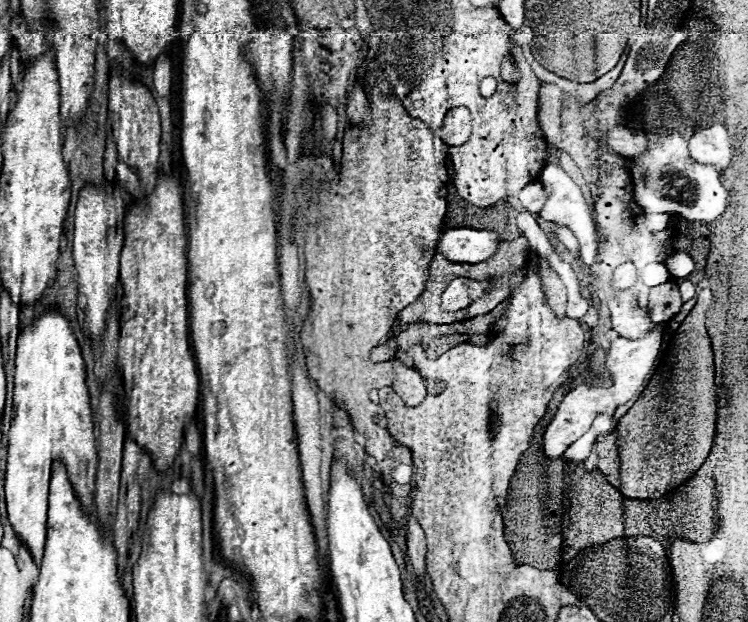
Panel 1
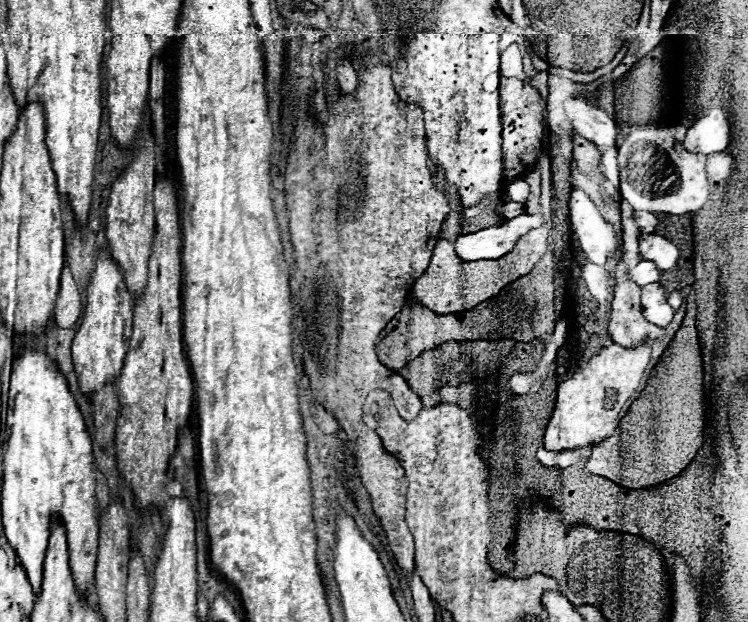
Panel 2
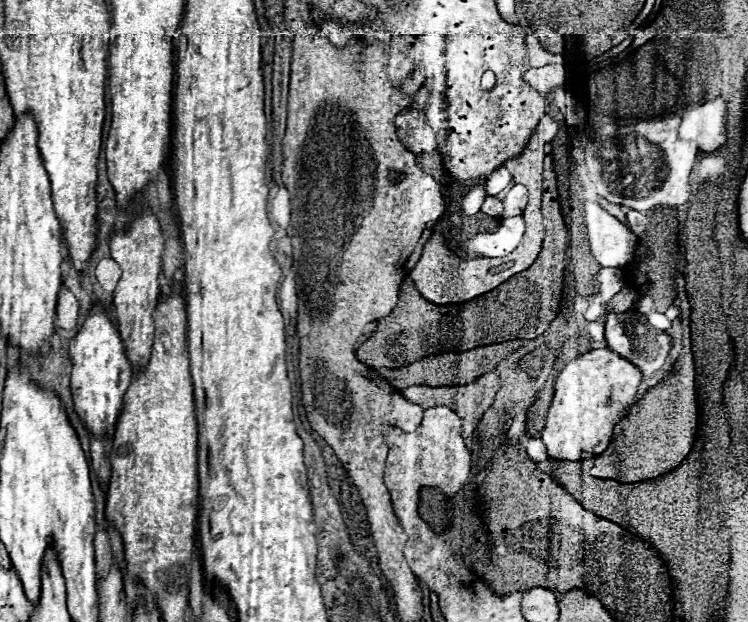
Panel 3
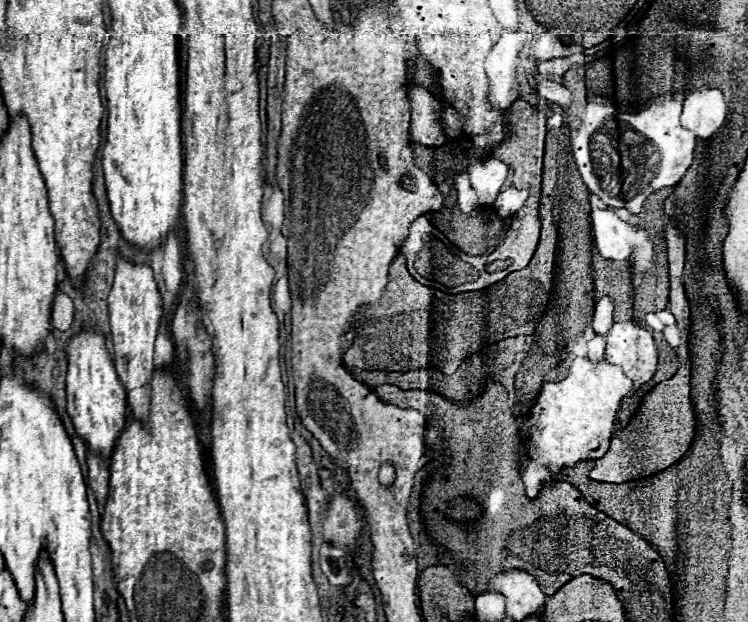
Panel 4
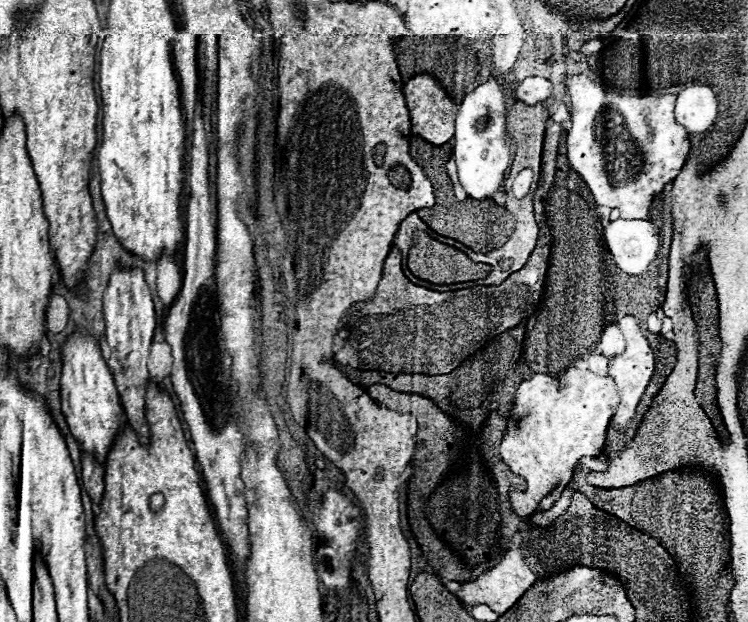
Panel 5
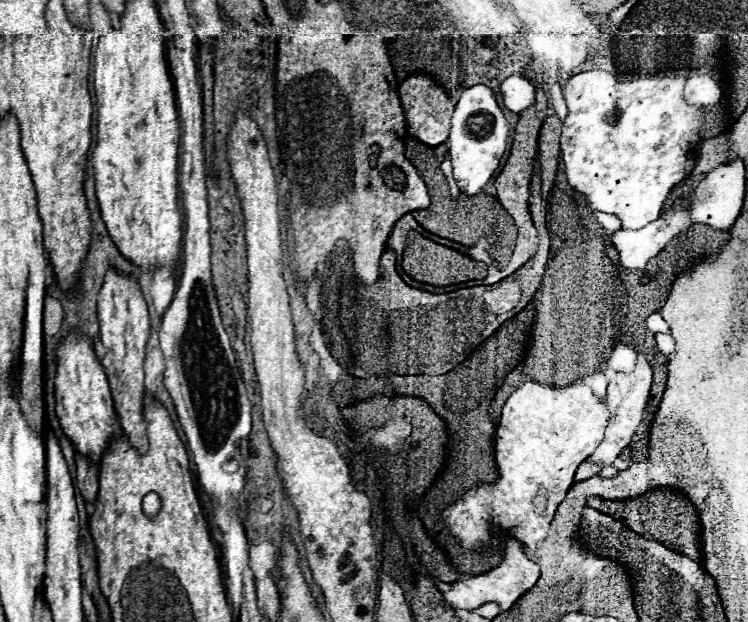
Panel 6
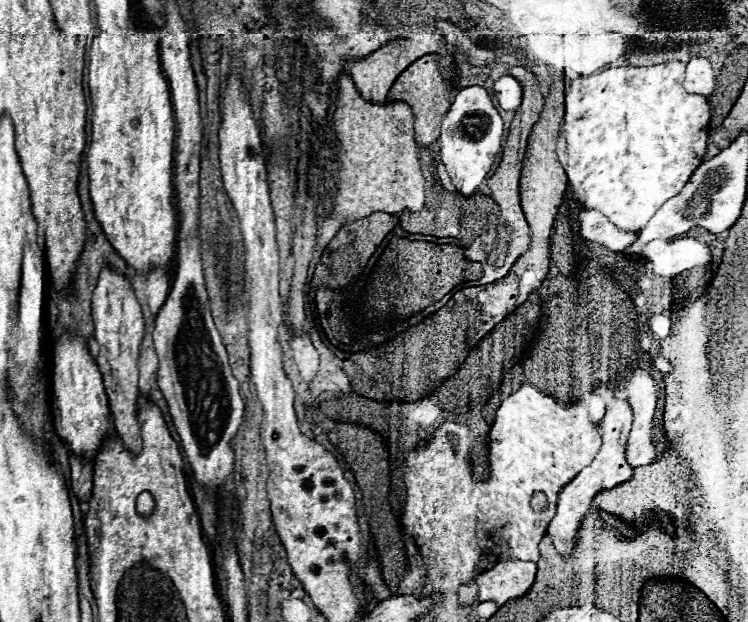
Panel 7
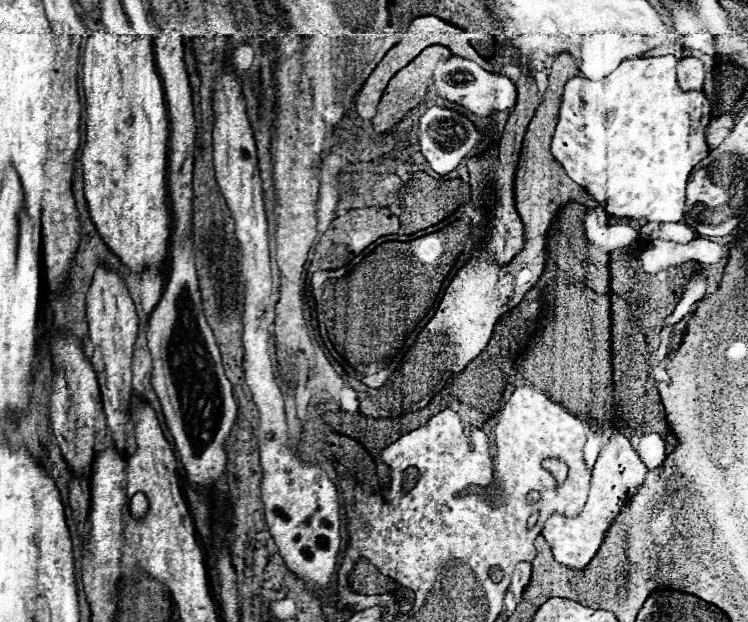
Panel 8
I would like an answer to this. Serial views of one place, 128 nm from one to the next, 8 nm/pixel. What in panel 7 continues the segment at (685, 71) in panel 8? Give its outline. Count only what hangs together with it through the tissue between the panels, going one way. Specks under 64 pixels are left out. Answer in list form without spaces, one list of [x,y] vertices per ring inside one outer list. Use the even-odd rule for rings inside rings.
[[[690,58],[686,64],[686,76],[684,76],[684,90],[692,94],[708,96],[716,88],[716,76],[710,68],[710,62],[706,58]]]

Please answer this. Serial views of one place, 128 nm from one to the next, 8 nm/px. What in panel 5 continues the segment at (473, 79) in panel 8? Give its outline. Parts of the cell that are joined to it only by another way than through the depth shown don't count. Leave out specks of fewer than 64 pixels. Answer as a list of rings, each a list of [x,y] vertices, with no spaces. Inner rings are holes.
[[[528,76],[512,88],[512,102],[524,102],[526,106],[534,106],[546,100],[552,92],[552,84],[540,76]]]

